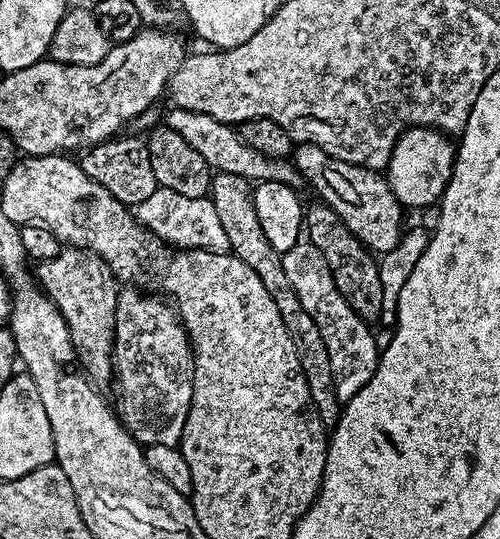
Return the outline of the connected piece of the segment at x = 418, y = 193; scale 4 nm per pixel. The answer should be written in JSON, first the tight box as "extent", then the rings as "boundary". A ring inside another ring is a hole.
{"extent":[385,127,456,208],"boundary":[[[409,127],[403,132],[403,136],[395,143],[395,148],[391,150],[385,178],[404,208],[438,204],[447,182],[451,180],[456,150],[456,144],[446,134],[433,127]]]}

